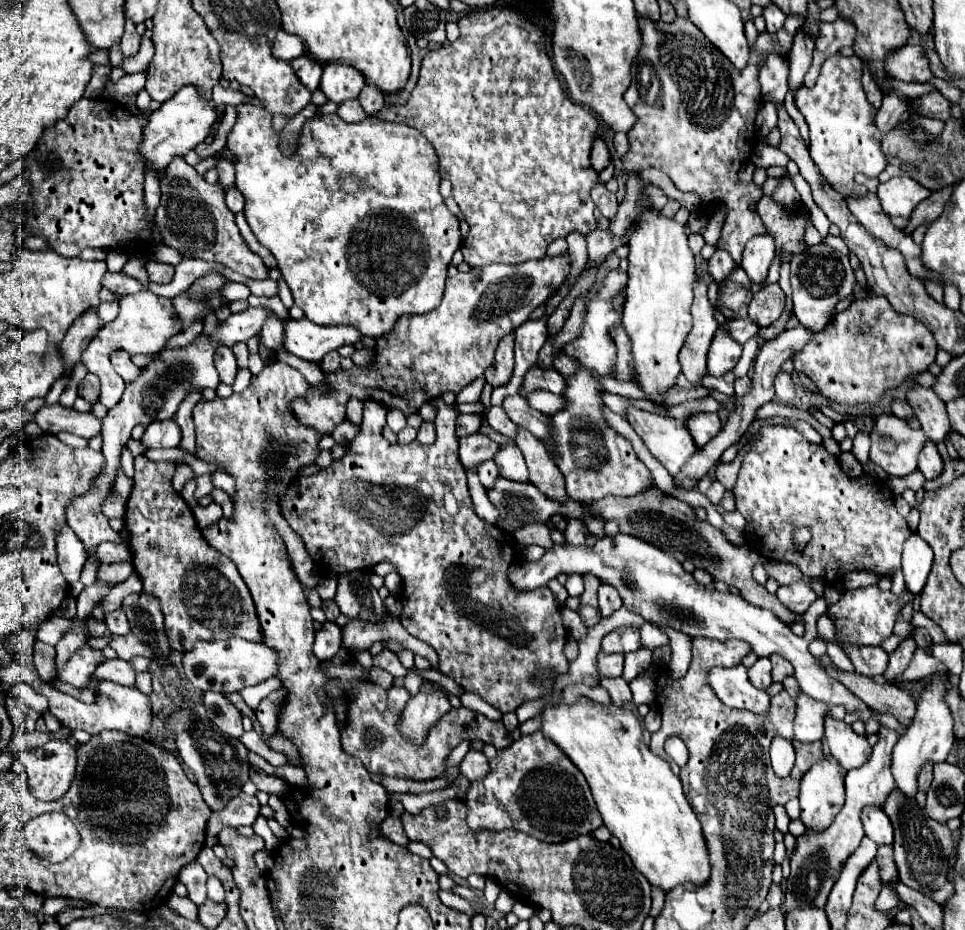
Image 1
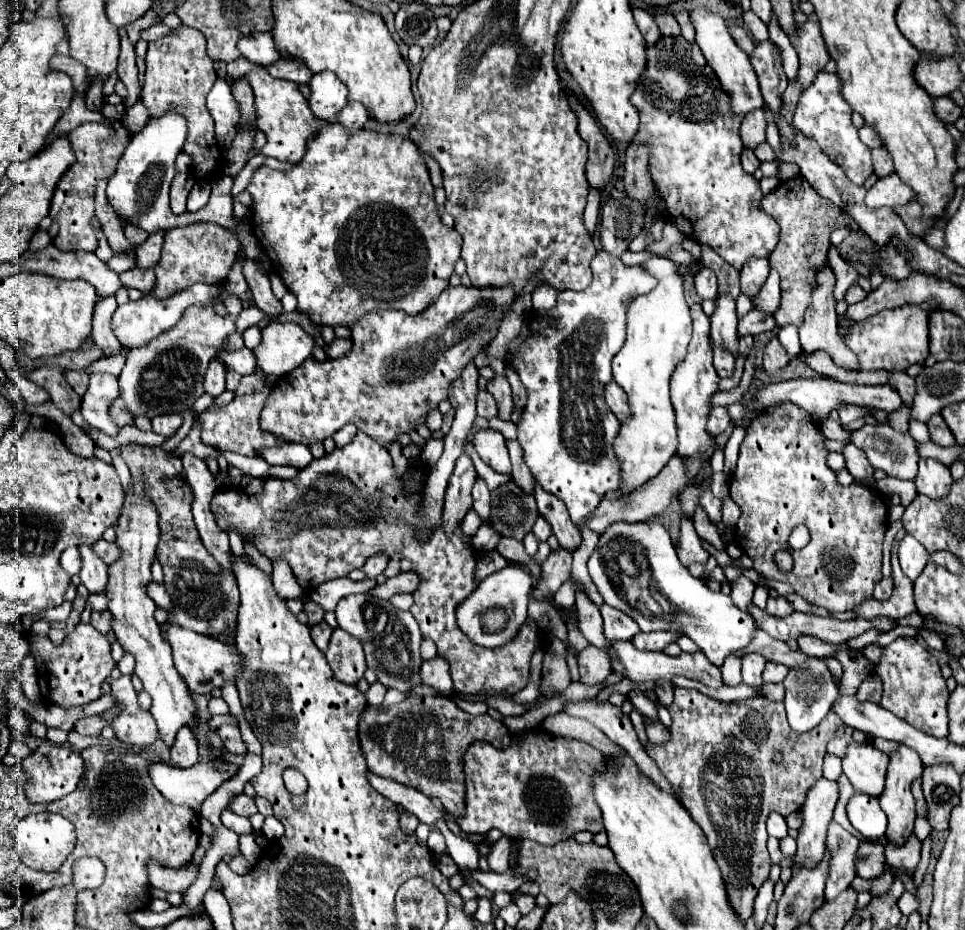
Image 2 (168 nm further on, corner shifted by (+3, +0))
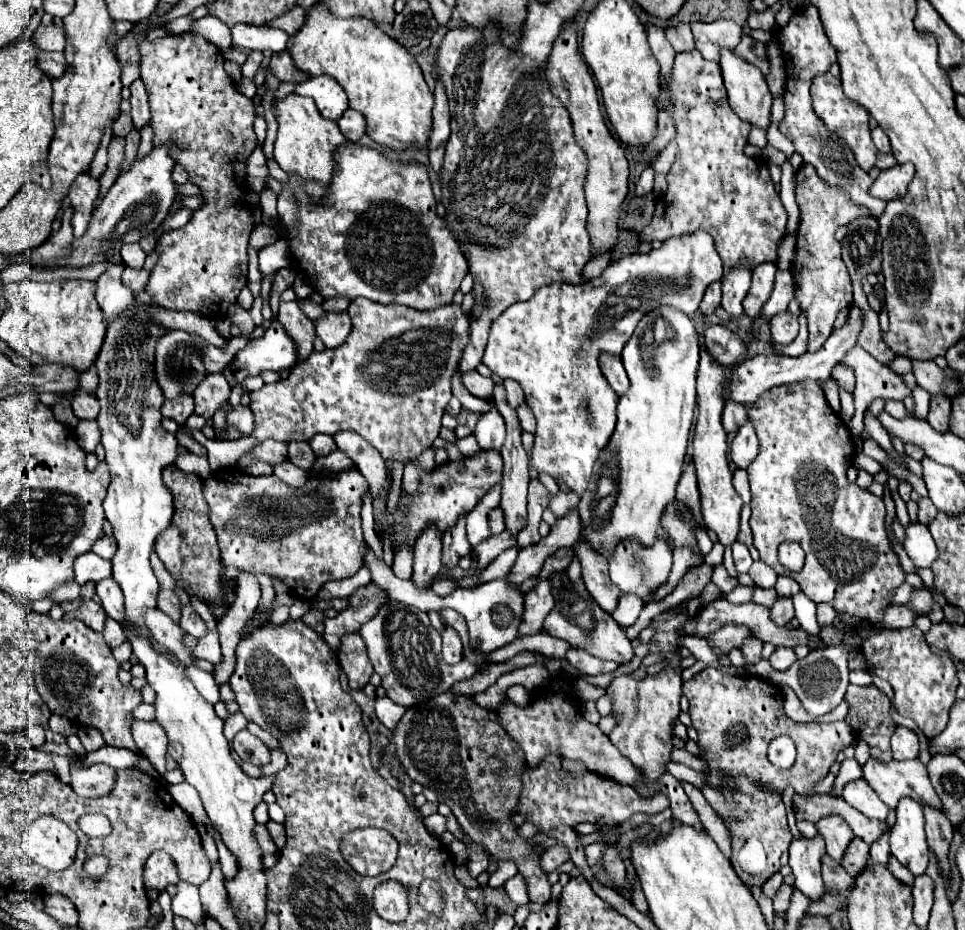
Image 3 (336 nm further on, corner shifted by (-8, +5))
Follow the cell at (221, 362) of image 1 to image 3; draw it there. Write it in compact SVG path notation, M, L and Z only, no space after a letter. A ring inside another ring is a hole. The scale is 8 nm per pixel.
M221 372L209 374L193 394L195 414L201 414L203 418L209 420L217 412L219 404L229 400L229 394L231 394L231 386L229 386L227 378L223 378Z

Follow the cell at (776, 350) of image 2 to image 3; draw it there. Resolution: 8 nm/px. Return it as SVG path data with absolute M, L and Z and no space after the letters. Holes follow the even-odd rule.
M783 312L771 318L771 336L773 336L773 342L777 344L783 344L783 346L791 344L797 338L797 330L799 330L799 324L789 312Z

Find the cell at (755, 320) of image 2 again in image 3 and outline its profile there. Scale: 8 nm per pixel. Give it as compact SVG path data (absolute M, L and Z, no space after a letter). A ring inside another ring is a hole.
M779 270L777 278L775 278L775 288L771 292L771 298L763 306L759 318L769 322L775 314L787 312L787 306L793 300L793 292L795 292L795 280L793 280L791 272L789 270Z

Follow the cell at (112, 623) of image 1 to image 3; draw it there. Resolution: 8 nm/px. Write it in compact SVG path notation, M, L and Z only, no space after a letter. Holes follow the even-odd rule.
M93 600L89 602L83 602L75 612L71 612L73 618L79 618L83 620L89 628L97 630L97 632L103 632L103 626L105 626L105 620L107 620L107 612L103 610L103 606L95 604Z

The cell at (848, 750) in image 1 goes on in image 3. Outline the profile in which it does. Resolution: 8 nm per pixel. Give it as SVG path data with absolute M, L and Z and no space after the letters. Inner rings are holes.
M871 756L867 764L861 766L861 770L869 786L891 808L895 808L903 796L911 796L921 804L941 808L941 800L929 782L927 768L917 758L903 762L879 762L875 756Z

